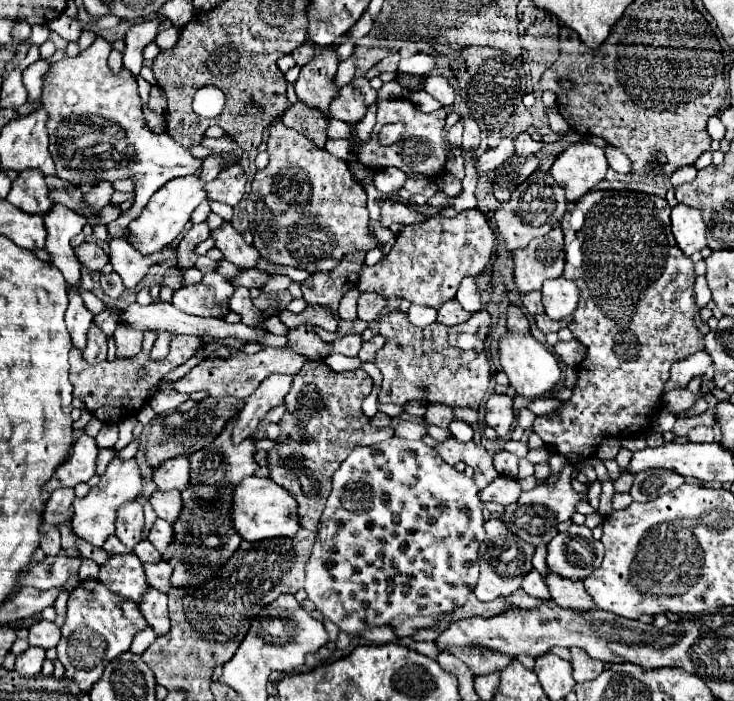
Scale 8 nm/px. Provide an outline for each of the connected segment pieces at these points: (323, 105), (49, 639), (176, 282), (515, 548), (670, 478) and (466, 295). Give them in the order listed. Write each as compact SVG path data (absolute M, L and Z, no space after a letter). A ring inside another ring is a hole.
M319 47L315 57L301 67L299 79L295 81L297 97L311 107L321 109L327 115L327 105L335 97L337 89L333 77L339 65L339 55L335 47Z
M41 619L29 627L29 645L51 649L57 645L59 637L61 637L61 627L55 621Z
M169 267L165 269L165 275L161 277L161 285L167 285L171 289L179 289L185 285L185 277L183 277L183 269L181 267Z
M489 519L485 521L485 531L487 537L483 541L483 549L479 549L479 565L481 565L481 577L479 583L475 587L475 597L479 601L493 601L501 595L511 595L521 587L523 577L533 569L533 553L535 547L527 545L523 541L519 541L519 537L515 537L501 519Z
M649 469L639 475L635 475L633 487L631 487L631 497L633 501L653 501L659 495L671 493L677 487L683 485L683 477L677 473L667 473L665 469Z
M465 277L459 285L459 291L455 295L455 299L463 305L465 311L475 313L479 309L483 309L483 301L481 301L481 289L477 285L475 277Z

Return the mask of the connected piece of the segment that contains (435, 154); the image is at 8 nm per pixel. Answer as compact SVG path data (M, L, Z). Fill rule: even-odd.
M387 99L387 101L379 101L379 109L377 109L377 123L373 127L371 139L367 143L355 143L355 157L359 163L363 163L369 169L381 169L381 167L397 167L401 171L409 173L419 173L425 177L435 177L439 175L445 165L447 165L447 143L443 137L445 131L445 109L437 109L433 113L421 113L409 99ZM395 121L403 121L405 123L405 133L403 139L393 143L391 147L381 147L377 143L377 133L381 131L381 127L385 123L395 123Z

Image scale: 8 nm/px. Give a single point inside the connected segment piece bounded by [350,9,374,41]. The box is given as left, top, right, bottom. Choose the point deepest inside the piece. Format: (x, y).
(364, 25)

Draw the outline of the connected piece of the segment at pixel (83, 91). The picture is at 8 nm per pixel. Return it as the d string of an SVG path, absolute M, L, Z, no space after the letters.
M97 36L93 45L77 57L67 57L63 61L57 61L51 65L47 73L47 83L45 83L45 93L43 93L43 103L45 109L49 111L49 153L55 161L55 175L67 181L75 183L99 183L99 181L117 181L125 177L135 179L135 203L122 213L115 221L107 225L109 239L113 237L123 237L128 231L129 223L136 219L143 207L147 205L149 197L163 187L167 181L175 177L183 177L187 173L195 173L195 157L177 141L173 141L167 133L151 133L145 125L143 109L141 109L141 97L139 97L139 87L135 77L131 75L129 69L121 69L119 73L111 71L107 65L111 45L101 37Z

